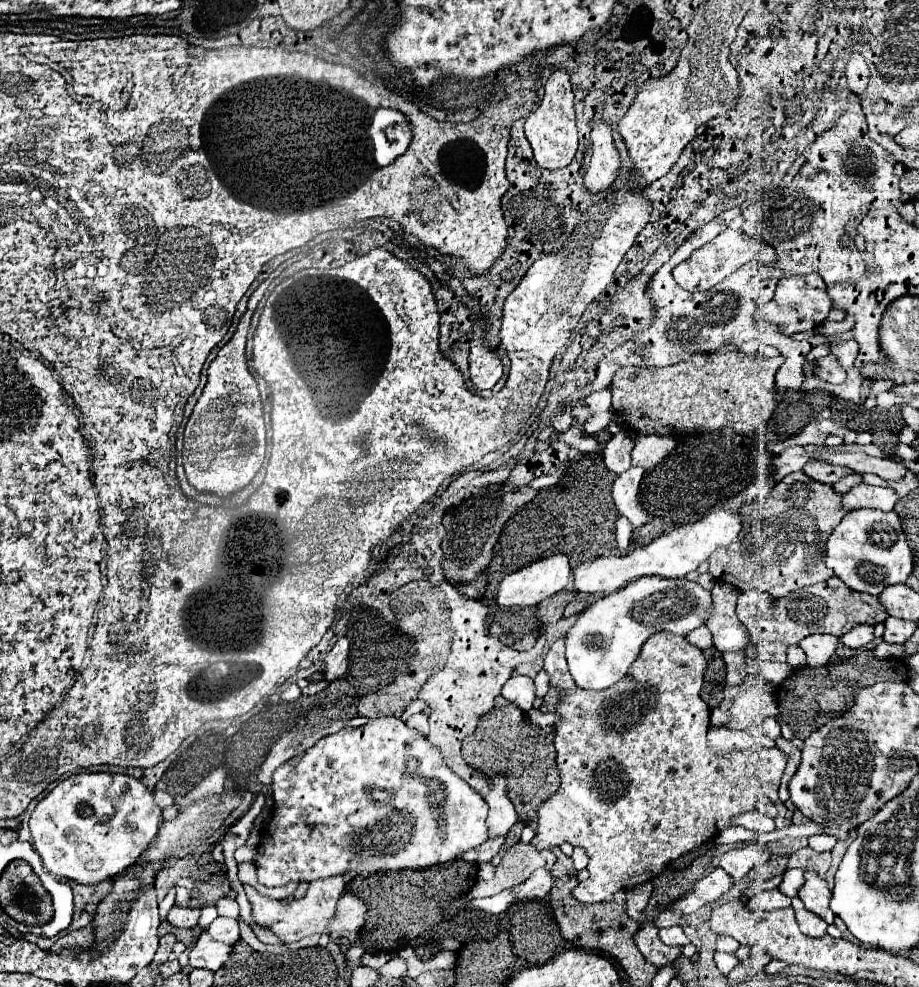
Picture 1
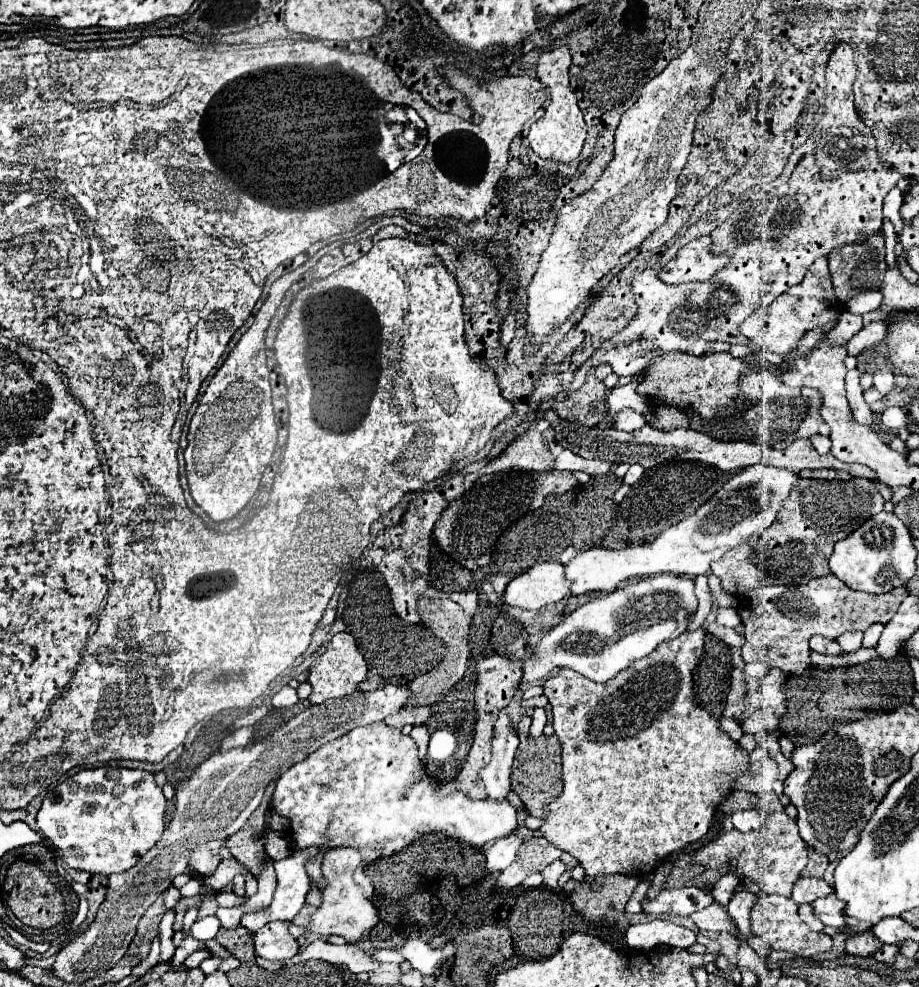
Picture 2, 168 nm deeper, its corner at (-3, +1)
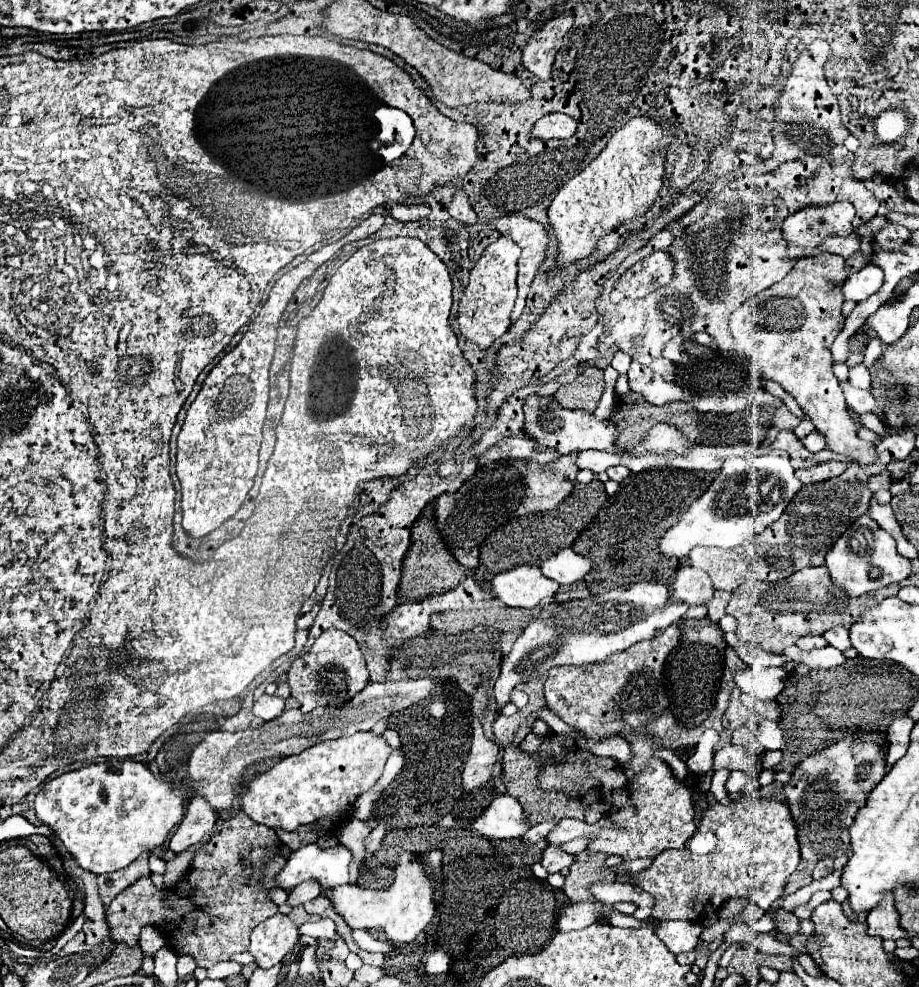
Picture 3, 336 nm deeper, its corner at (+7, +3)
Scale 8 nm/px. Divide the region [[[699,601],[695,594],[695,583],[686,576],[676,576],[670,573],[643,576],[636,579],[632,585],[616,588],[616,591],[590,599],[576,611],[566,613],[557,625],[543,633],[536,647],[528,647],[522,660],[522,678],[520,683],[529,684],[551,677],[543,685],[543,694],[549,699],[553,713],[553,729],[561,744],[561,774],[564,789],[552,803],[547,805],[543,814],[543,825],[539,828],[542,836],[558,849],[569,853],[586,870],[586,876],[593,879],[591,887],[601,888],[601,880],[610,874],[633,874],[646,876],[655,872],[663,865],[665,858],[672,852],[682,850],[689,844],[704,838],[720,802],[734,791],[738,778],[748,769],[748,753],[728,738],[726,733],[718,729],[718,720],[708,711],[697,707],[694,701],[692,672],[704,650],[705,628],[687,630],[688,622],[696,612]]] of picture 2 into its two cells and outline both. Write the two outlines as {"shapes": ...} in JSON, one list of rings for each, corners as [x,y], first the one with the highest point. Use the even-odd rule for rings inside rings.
{"shapes":[[[[670,573],[643,576],[632,585],[620,586],[616,591],[590,599],[544,632],[536,647],[528,647],[522,660],[520,683],[532,684],[546,679],[559,668],[577,671],[595,683],[607,683],[661,643],[687,631],[697,605],[693,580]]],[[[705,628],[684,631],[678,637],[661,643],[659,647],[652,650],[652,653],[632,663],[607,683],[595,683],[591,679],[584,678],[584,675],[577,671],[559,668],[543,685],[543,694],[549,699],[552,707],[553,729],[561,744],[561,774],[564,789],[558,798],[547,805],[546,813],[542,816],[543,825],[539,830],[549,843],[579,861],[586,870],[586,876],[593,879],[591,887],[595,890],[601,888],[603,877],[610,874],[633,874],[639,877],[649,875],[663,865],[665,858],[672,852],[682,850],[689,844],[704,838],[709,832],[712,818],[720,802],[730,791],[734,791],[738,778],[748,769],[748,753],[739,747],[739,743],[734,743],[726,733],[722,733],[718,729],[718,720],[708,714],[708,711],[697,707],[694,701],[692,672],[703,653],[705,633]]]]}

